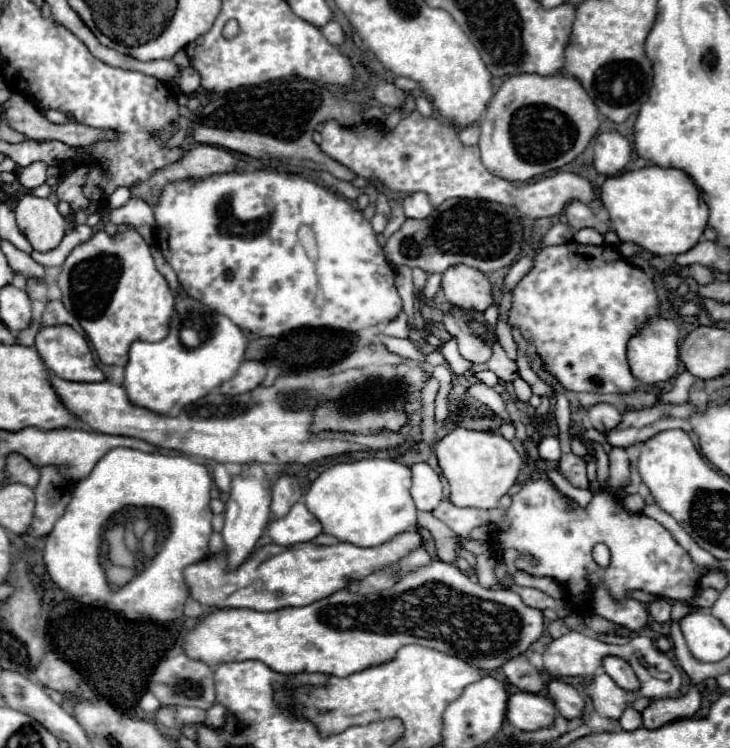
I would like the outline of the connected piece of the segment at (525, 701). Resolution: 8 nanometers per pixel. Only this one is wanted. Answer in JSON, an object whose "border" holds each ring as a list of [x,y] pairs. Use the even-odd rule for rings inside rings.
{"border":[[[517,692],[507,702],[507,720],[519,730],[535,732],[541,728],[551,728],[559,716],[551,698],[541,694]]]}

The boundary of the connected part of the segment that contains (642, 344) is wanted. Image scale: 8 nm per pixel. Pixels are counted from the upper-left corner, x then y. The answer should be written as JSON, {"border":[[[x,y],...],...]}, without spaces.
{"border":[[[665,318],[651,320],[639,334],[635,334],[629,340],[629,368],[631,368],[631,374],[641,384],[647,384],[647,386],[673,378],[677,374],[677,368],[679,368],[677,340],[679,340],[679,328],[675,326],[673,320],[665,320]]]}

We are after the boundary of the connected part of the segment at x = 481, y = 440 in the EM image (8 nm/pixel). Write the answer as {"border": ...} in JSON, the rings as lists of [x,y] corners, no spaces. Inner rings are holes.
{"border":[[[457,426],[449,434],[445,434],[437,442],[435,454],[443,470],[443,476],[449,482],[451,502],[459,508],[499,508],[501,496],[505,496],[509,488],[517,482],[519,470],[523,466],[523,460],[515,446],[501,434],[467,430],[463,426]]]}

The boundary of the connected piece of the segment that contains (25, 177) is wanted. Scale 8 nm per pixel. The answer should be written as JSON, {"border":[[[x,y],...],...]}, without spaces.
{"border":[[[35,162],[35,164],[27,166],[27,168],[19,168],[19,170],[17,170],[17,178],[19,178],[19,182],[21,182],[27,190],[33,190],[33,188],[45,184],[45,170],[47,170],[47,164]]]}

